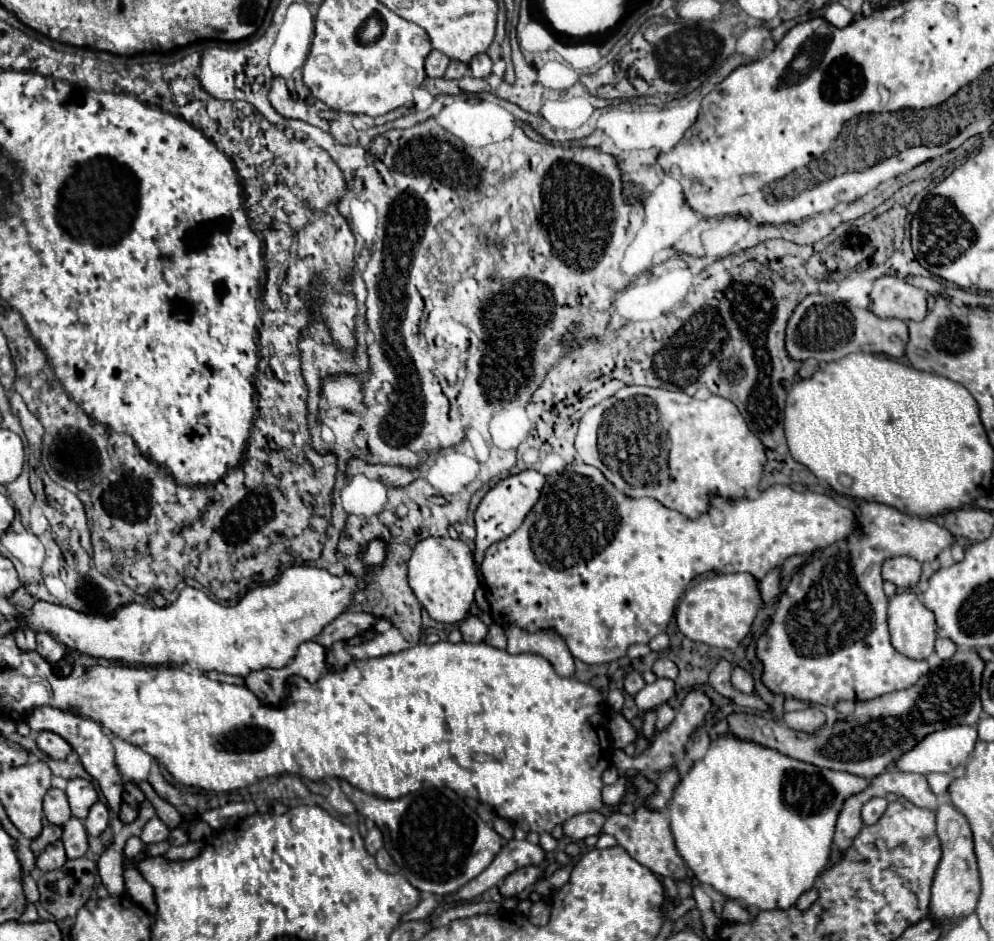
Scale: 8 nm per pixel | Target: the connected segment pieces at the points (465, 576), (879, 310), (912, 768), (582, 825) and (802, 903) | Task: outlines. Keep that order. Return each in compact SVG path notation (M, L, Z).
M426 538L418 542L412 552L408 562L408 582L430 618L442 624L458 624L468 616L474 602L474 592L480 586L476 566L472 548L462 540Z
M880 276L874 280L868 310L878 318L898 318L908 322L924 320L928 304L920 288L896 276Z
M950 726L938 732L932 732L928 736L924 736L924 740L920 740L912 750L904 752L898 760L894 760L892 768L900 770L900 772L914 772L914 774L930 774L930 772L952 772L954 768L962 766L966 762L966 758L972 754L974 744L978 740L976 728L974 726Z
M584 812L580 816L572 816L572 820L564 822L564 836L572 842L580 842L586 836L598 836L604 826L604 814L600 812Z
M812 888L812 890L808 890L806 894L802 894L802 896L800 896L800 900L798 900L796 908L798 908L798 910L808 910L816 900L818 900L818 890L816 890L816 888Z

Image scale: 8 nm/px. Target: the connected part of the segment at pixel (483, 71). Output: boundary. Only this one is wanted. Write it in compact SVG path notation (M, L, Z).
M480 54L470 62L470 70L476 78L488 78L492 74L492 60L488 54Z

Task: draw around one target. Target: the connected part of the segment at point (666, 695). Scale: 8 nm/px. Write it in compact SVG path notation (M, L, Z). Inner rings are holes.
M658 678L654 684L646 684L638 694L636 694L636 706L638 710L648 710L648 708L658 708L660 704L668 702L674 696L674 682L668 678Z

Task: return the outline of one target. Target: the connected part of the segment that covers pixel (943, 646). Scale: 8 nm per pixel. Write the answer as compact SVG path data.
M938 638L936 640L936 654L942 658L942 660L948 660L952 658L952 654L956 652L956 644L948 638Z

